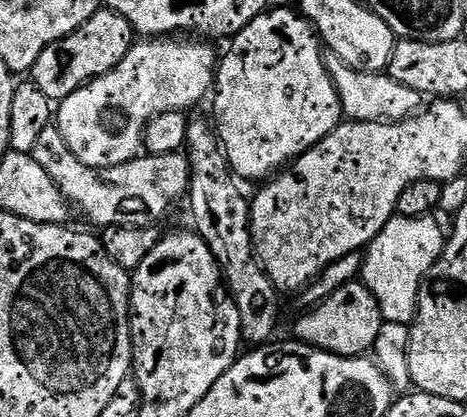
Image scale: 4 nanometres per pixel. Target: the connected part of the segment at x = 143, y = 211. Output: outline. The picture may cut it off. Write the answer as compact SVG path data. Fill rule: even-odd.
M54 124L49 125L46 130L40 132L33 155L36 161L46 169L48 176L58 185L60 192L66 197L66 201L70 203L71 207L77 213L79 210L92 225L98 226L97 228L119 226L120 228L144 230L146 227L157 227L157 222L173 208L174 202L180 201L181 198L183 201L190 189L190 163L187 161L185 153L146 154L107 170L97 170L91 166L80 164L80 160L76 160L76 156L72 156L72 152L67 148L60 136L57 125Z

